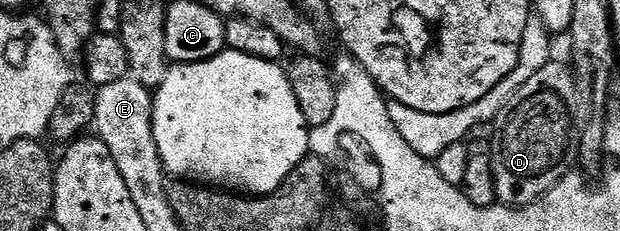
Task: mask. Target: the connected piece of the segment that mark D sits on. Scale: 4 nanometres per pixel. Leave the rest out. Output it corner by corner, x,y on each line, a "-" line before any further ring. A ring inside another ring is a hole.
529,20
526,32
522,32
518,64
514,64
514,72
510,72
502,84
490,88
482,100
445,114
418,112
414,108
406,108
406,104
401,102
389,101
388,111
390,120
394,120
394,128
402,132
402,140
406,140
414,152
434,160
446,152
450,144
465,141
475,126
484,126
497,117
496,135
490,138
497,203
518,207
537,202
577,165
579,152
580,133
574,116
574,84
568,82
566,68
559,61
544,66
552,54
552,41
553,35
541,22

